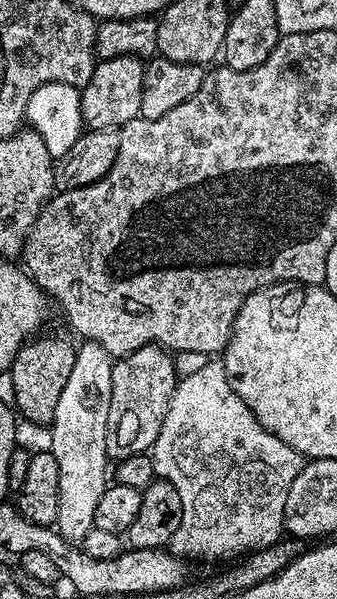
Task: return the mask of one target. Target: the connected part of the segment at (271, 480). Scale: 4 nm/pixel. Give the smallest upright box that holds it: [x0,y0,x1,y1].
[151,358,303,560]

